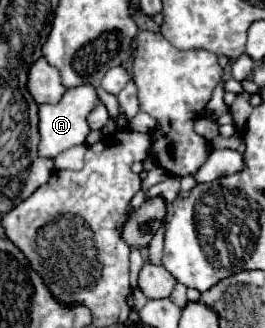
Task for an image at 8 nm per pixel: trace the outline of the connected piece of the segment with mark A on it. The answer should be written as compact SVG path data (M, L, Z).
M79 85L75 89L67 89L67 93L61 97L59 103L55 105L41 105L39 107L39 133L41 133L41 143L39 143L39 155L41 157L57 157L61 151L85 143L85 137L89 135L89 125L87 125L87 115L101 103L97 89L93 85Z

